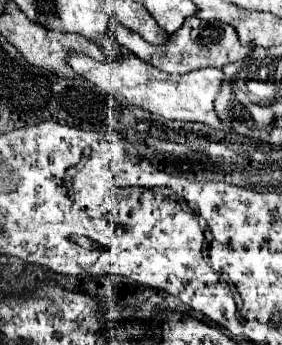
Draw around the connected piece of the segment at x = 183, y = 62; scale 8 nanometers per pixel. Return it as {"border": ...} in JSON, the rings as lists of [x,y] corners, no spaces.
{"border":[[[196,16],[186,18],[182,28],[178,32],[174,32],[166,44],[160,44],[160,46],[148,44],[144,38],[140,38],[140,34],[128,30],[126,26],[108,26],[108,30],[122,46],[132,50],[138,58],[142,58],[144,62],[148,62],[154,68],[168,72],[168,74],[186,74],[192,70],[208,68],[208,66],[222,68],[224,64],[244,60],[250,54],[250,46],[242,46],[238,42],[236,30],[232,26],[222,24],[222,22],[202,22]]]}

